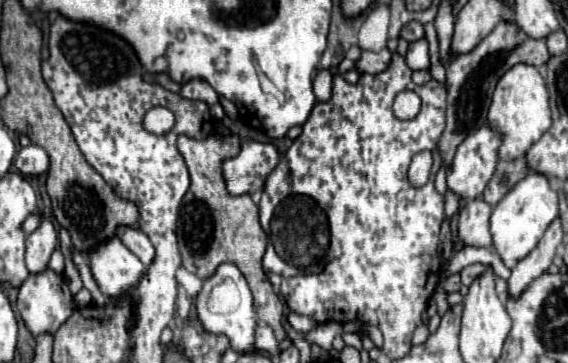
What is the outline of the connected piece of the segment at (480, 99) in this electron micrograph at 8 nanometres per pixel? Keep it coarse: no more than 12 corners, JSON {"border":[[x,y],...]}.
{"border":[[500,21],[474,51],[446,65],[448,111],[438,147],[486,125],[494,87],[516,63],[550,53]]}

